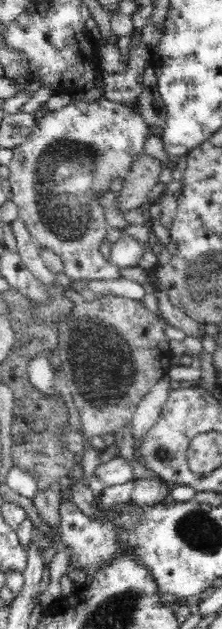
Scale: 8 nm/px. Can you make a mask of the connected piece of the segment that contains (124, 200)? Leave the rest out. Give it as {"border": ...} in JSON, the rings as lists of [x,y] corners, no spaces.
{"border":[[[140,155],[124,180],[123,189],[116,197],[122,212],[146,206],[150,191],[159,183],[163,163],[150,155]]]}

